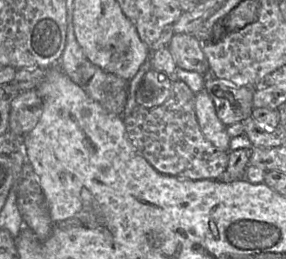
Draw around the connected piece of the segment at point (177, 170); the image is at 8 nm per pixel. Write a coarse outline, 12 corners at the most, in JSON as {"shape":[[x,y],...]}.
{"shape":[[174,79],[152,109],[123,116],[162,174],[220,180],[229,152],[204,137],[196,94]]}

